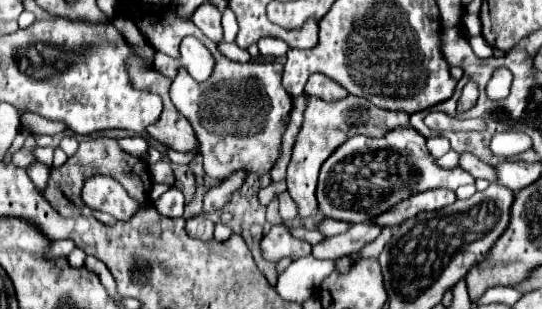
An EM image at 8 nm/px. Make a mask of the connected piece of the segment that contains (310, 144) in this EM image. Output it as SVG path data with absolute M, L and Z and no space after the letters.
M347 95L345 99L339 101L323 101L317 97L309 97L307 109L305 109L305 121L303 127L297 135L297 143L293 147L291 163L287 169L287 193L291 199L297 203L299 217L313 217L317 215L317 175L323 165L323 161L353 135L367 135L367 137L379 137L385 135L391 127L405 127L409 125L409 115L405 111L387 111L375 107L371 101L357 97L357 95Z

